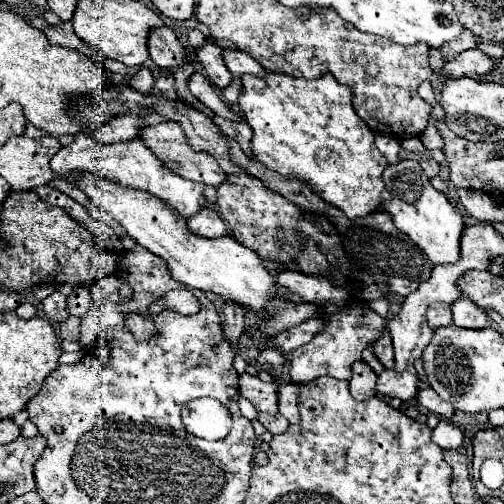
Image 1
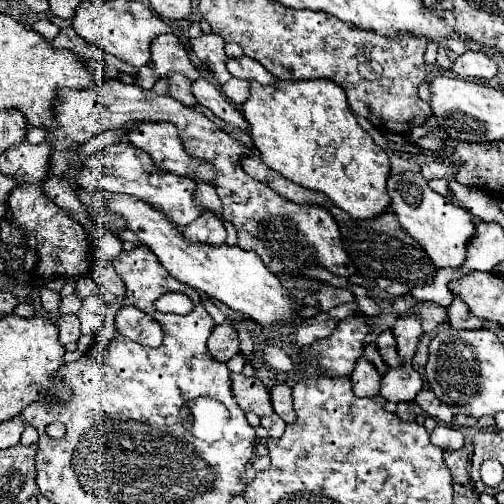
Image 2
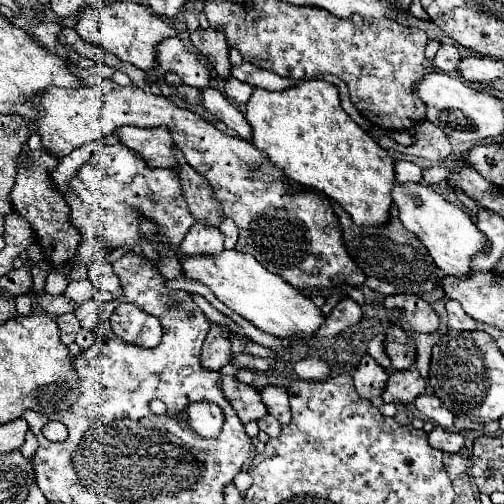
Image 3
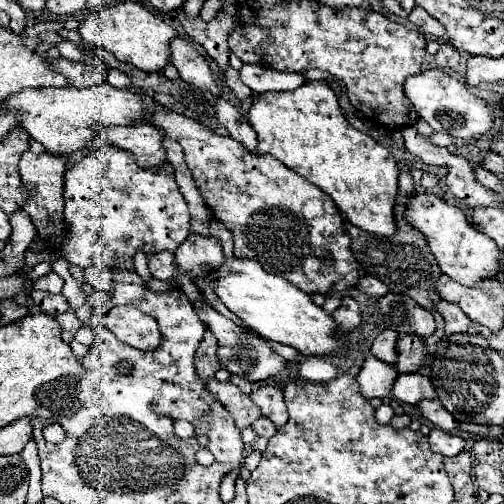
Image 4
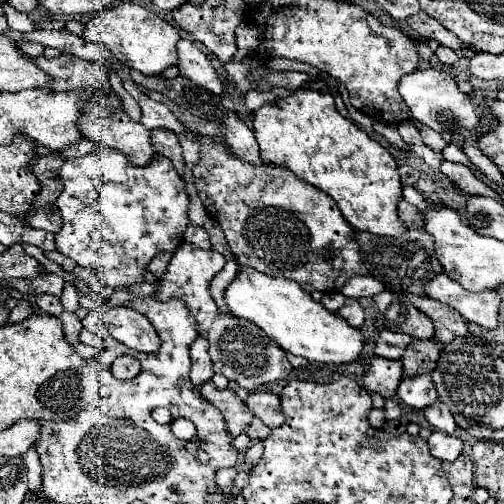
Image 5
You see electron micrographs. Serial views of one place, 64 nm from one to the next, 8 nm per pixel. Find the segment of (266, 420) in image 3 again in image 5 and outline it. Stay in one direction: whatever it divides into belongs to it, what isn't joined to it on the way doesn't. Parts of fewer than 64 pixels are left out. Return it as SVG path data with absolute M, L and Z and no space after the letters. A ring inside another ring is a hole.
M252 420L250 422L250 426L246 428L246 434L248 434L248 438L252 438L252 440L264 440L264 438L268 438L270 436L270 428L266 426L266 424L260 424L260 420Z

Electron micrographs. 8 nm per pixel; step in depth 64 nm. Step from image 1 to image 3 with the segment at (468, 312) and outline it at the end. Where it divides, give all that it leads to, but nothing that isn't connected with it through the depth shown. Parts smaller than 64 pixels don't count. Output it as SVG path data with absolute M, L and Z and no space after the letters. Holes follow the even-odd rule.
M446 300L446 314L448 314L448 328L450 330L476 330L478 322L472 320L464 308L460 308L460 304L456 304L454 300Z

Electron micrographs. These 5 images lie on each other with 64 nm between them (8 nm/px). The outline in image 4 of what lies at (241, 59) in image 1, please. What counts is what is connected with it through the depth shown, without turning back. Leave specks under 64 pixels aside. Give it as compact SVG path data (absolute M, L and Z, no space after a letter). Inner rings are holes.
M244 64L240 70L240 78L254 94L296 90L306 82L306 78L298 72L278 72L260 64Z

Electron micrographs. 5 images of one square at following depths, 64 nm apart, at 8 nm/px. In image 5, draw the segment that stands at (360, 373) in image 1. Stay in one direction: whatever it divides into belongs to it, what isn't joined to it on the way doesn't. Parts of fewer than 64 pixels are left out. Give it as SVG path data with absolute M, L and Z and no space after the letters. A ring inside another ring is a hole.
M374 356L368 372L364 374L364 390L376 392L384 398L392 398L404 378L402 360L388 360Z

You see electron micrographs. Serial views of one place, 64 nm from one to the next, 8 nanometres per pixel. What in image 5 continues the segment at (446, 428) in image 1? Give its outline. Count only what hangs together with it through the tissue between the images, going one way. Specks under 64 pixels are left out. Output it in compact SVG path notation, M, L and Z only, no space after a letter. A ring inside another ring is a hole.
M434 430L428 438L428 448L430 448L430 454L438 460L448 460L448 462L454 462L462 448L464 448L464 442L456 436L450 436L450 434L444 434L444 432L438 432Z

